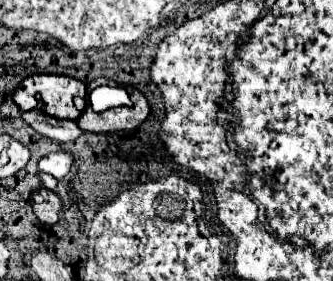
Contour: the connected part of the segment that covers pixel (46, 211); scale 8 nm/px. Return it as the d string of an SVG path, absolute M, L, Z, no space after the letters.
M38 189L32 193L32 209L34 209L34 215L46 223L46 225L54 225L58 223L60 219L60 211L62 211L62 201L60 197L54 193L54 191L48 191L48 189Z

